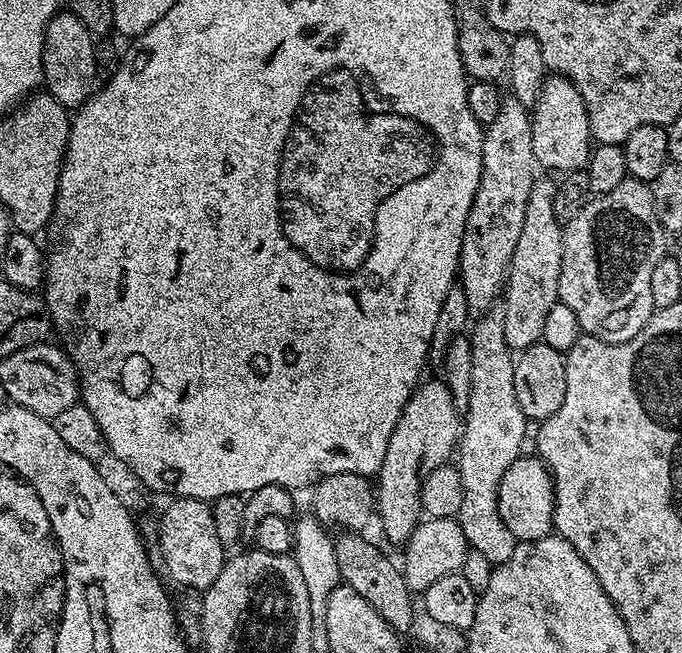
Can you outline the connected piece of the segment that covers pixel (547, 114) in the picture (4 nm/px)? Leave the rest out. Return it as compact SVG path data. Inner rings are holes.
M549 75L538 94L538 102L530 110L532 117L532 141L534 158L541 169L549 168L549 173L567 174L583 169L588 162L588 153L594 147L590 122L582 94L564 76Z

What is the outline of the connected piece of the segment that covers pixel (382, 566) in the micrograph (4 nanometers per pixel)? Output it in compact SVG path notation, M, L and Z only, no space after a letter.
M341 531L335 537L338 570L341 581L349 584L398 634L405 634L412 628L412 619L416 612L412 609L414 593L404 580L404 573L399 567L392 565L392 560L384 552L379 552L360 532Z

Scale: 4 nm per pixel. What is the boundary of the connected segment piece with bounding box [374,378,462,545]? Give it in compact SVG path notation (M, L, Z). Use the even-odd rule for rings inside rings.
M440 378L427 380L406 402L394 426L394 434L390 434L386 458L382 458L380 471L374 476L375 515L378 520L380 516L385 538L400 545L412 537L412 531L422 519L420 487L424 485L425 476L453 459L462 435L462 412L454 406L447 384Z

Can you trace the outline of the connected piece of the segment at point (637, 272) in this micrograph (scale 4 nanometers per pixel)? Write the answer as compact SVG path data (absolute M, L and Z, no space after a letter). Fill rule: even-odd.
M632 177L623 180L614 190L601 193L587 204L569 224L563 225L562 270L558 274L559 303L570 306L578 318L578 326L585 336L593 336L602 342L626 342L646 326L652 317L650 278L654 266L666 255L666 233L654 214L651 187Z

